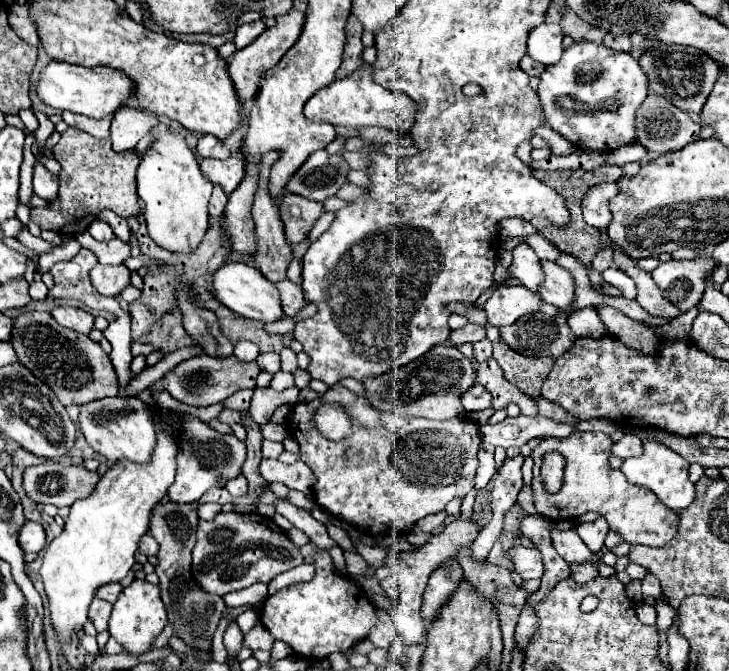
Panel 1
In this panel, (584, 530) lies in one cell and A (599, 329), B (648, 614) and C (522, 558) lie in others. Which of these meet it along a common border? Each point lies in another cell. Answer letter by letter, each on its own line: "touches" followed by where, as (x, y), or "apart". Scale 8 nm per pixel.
A: apart
B: apart
C: apart

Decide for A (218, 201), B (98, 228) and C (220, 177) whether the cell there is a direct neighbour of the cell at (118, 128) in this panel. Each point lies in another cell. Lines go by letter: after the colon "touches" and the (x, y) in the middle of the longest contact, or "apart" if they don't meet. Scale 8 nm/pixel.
A: apart
B: apart
C: apart

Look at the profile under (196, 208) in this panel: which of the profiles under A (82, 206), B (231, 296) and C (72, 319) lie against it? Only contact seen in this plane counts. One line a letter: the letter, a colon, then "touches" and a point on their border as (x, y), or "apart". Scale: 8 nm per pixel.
A: touches (136, 179)
B: apart
C: apart

